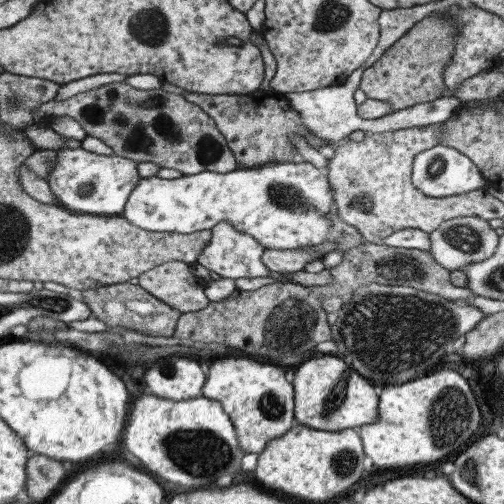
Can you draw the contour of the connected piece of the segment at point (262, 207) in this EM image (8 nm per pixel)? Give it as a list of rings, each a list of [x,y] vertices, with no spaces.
[[[293,160],[237,168],[225,174],[203,171],[173,179],[139,177],[120,215],[151,233],[191,234],[210,230],[224,220],[237,232],[252,236],[263,250],[293,250],[318,244],[326,250],[330,233],[326,214],[333,208],[331,185],[324,170]]]

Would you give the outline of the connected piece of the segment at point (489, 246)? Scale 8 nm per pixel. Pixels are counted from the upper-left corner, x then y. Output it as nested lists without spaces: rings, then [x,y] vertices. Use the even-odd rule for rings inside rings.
[[[455,217],[441,222],[435,230],[428,233],[430,247],[429,254],[434,261],[447,272],[463,270],[468,264],[489,258],[498,245],[498,236],[489,227],[486,220],[479,217]]]

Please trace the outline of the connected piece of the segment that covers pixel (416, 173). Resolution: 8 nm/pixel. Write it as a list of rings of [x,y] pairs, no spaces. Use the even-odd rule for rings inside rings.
[[[440,145],[423,150],[414,156],[410,176],[410,181],[417,191],[424,196],[433,198],[451,197],[484,189],[487,181],[464,154],[453,148]]]

